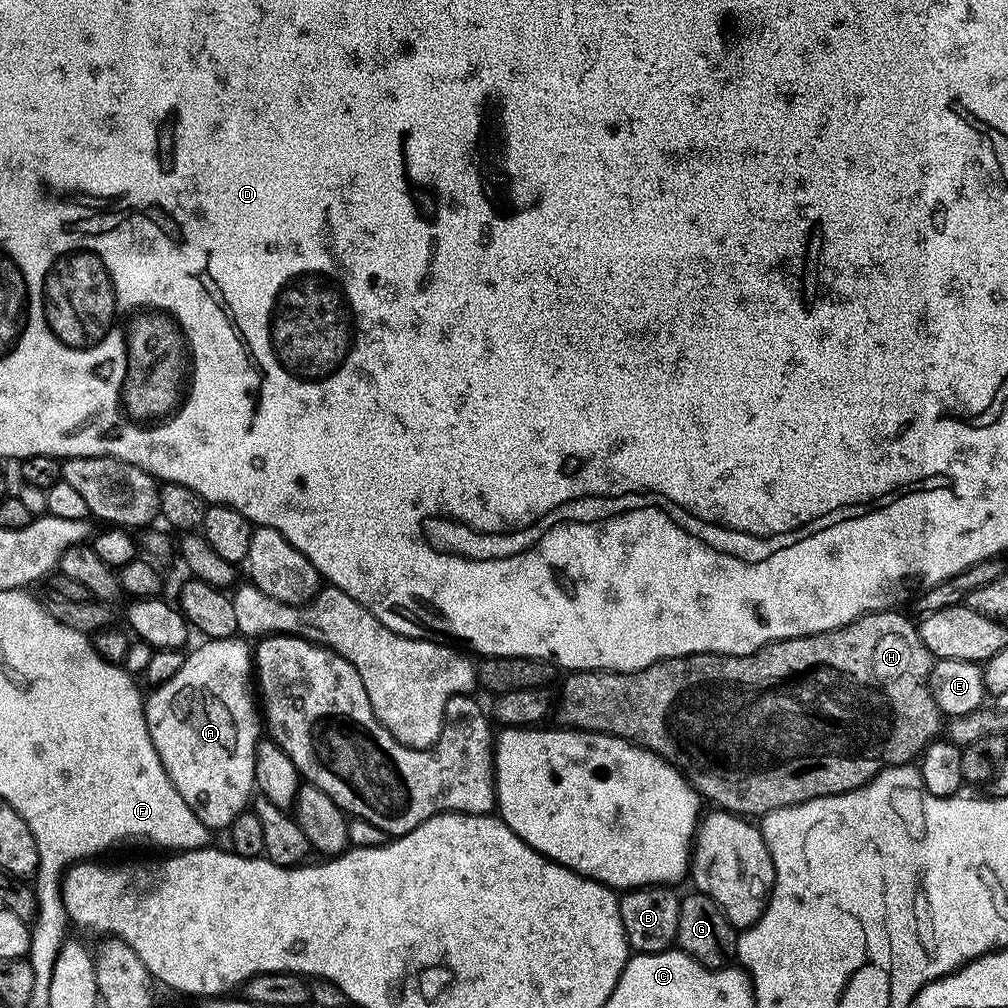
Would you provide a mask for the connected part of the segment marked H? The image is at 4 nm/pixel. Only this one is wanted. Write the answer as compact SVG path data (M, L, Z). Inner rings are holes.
M900 610L868 612L851 624L835 628L829 632L819 632L813 636L799 636L789 640L776 640L745 656L721 656L719 652L695 652L689 656L675 656L669 660L659 660L637 672L572 672L564 680L558 696L561 725L581 732L601 732L607 736L617 736L631 740L642 748L649 748L674 765L705 801L713 800L717 809L734 812L745 818L763 818L767 812L779 808L789 808L814 798L842 794L858 790L870 783L874 777L887 768L897 768L899 764L912 764L920 753L937 739L942 732L942 713L928 689L928 675L934 657L926 650L920 637L920 629L911 624Z

